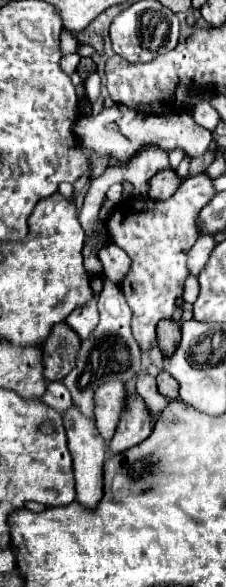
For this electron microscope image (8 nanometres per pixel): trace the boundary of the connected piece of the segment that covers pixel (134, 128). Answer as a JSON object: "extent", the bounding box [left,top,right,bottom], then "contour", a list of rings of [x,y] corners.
{"extent":[76,106,210,160],"contour":[[[112,106],[112,108],[102,108],[100,114],[96,116],[80,118],[76,132],[78,136],[82,136],[86,148],[96,150],[98,154],[108,154],[112,160],[128,160],[144,144],[156,144],[168,152],[180,146],[192,158],[204,154],[210,146],[210,130],[194,124],[190,114],[186,112],[174,116],[142,116],[142,112],[134,112],[122,106]]]}

